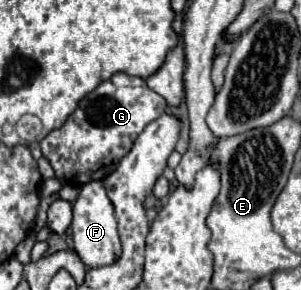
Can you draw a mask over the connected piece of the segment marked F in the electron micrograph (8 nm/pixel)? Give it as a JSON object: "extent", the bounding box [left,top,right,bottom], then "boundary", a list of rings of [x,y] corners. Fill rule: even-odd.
{"extent":[71,181,121,269],"boundary":[[[91,181],[81,187],[77,201],[73,203],[73,223],[71,233],[75,241],[75,253],[87,269],[97,269],[103,265],[113,265],[121,257],[121,241],[117,235],[117,219],[113,215],[113,205],[105,195],[101,181]]]}

